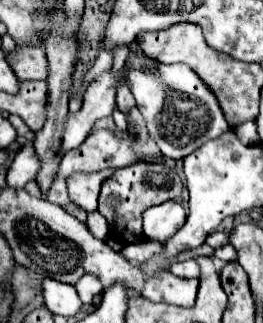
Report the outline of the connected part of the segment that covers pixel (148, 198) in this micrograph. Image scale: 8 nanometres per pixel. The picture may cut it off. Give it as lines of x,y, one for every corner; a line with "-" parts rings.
138,162
126,168
120,168
114,172
112,178
108,178
102,184
102,192
100,192
100,214
108,220
110,224
110,236
120,240
124,238
124,244
132,244
132,242
140,242
144,240
144,234
140,232
140,216
146,208
162,204
166,200
178,198
182,192
182,184
178,184
176,188
170,186
156,186
154,184
154,176
168,172
168,168
162,162

